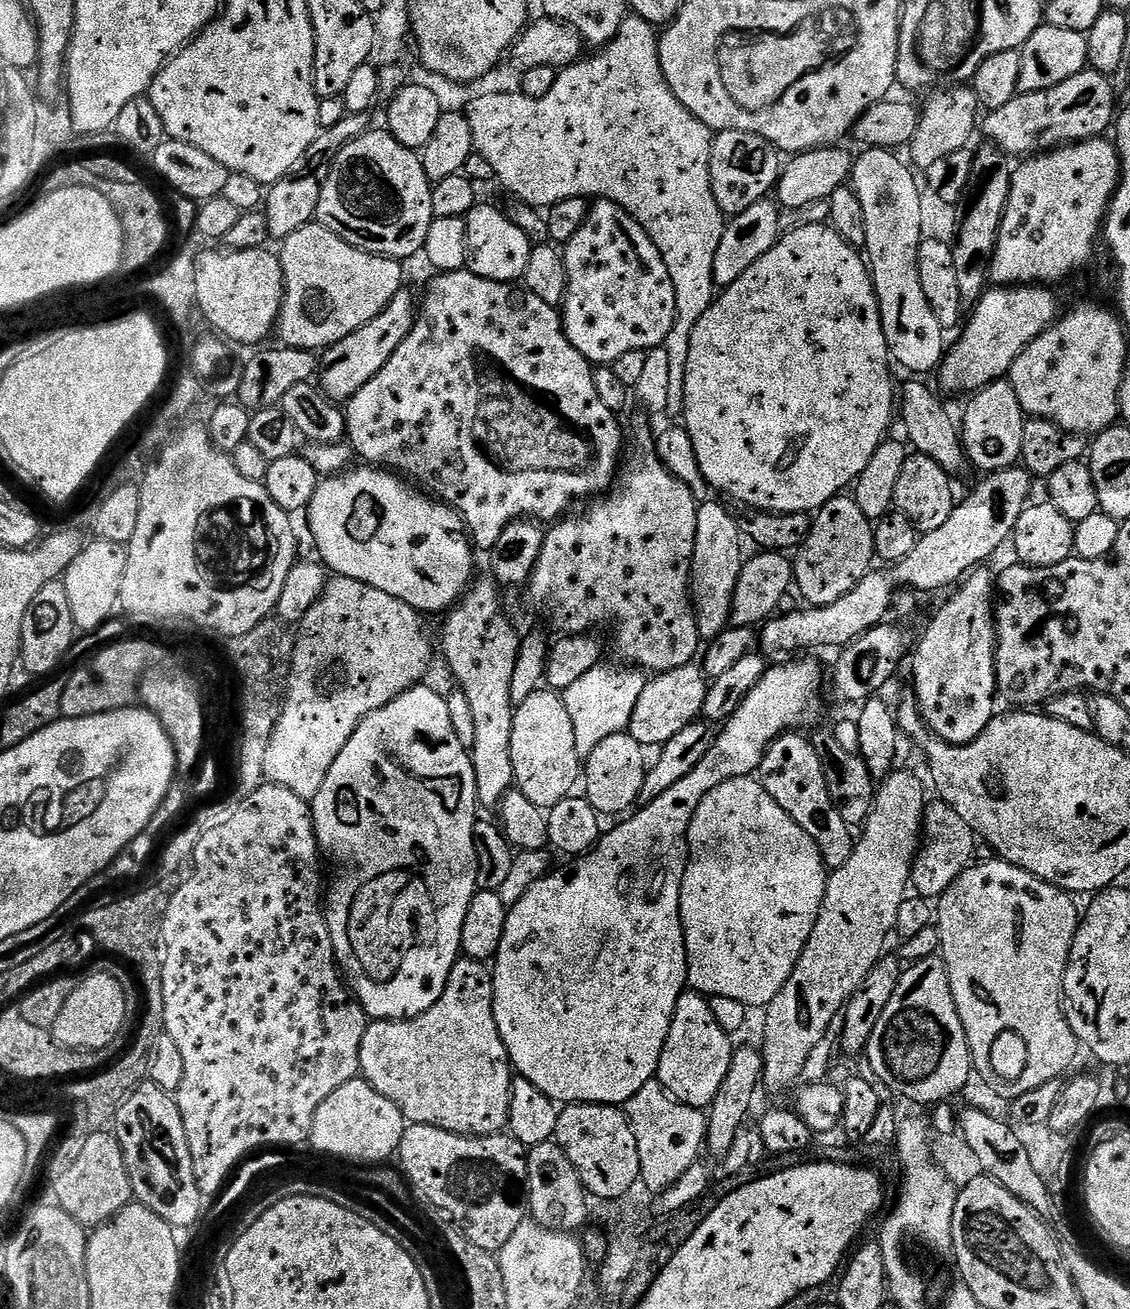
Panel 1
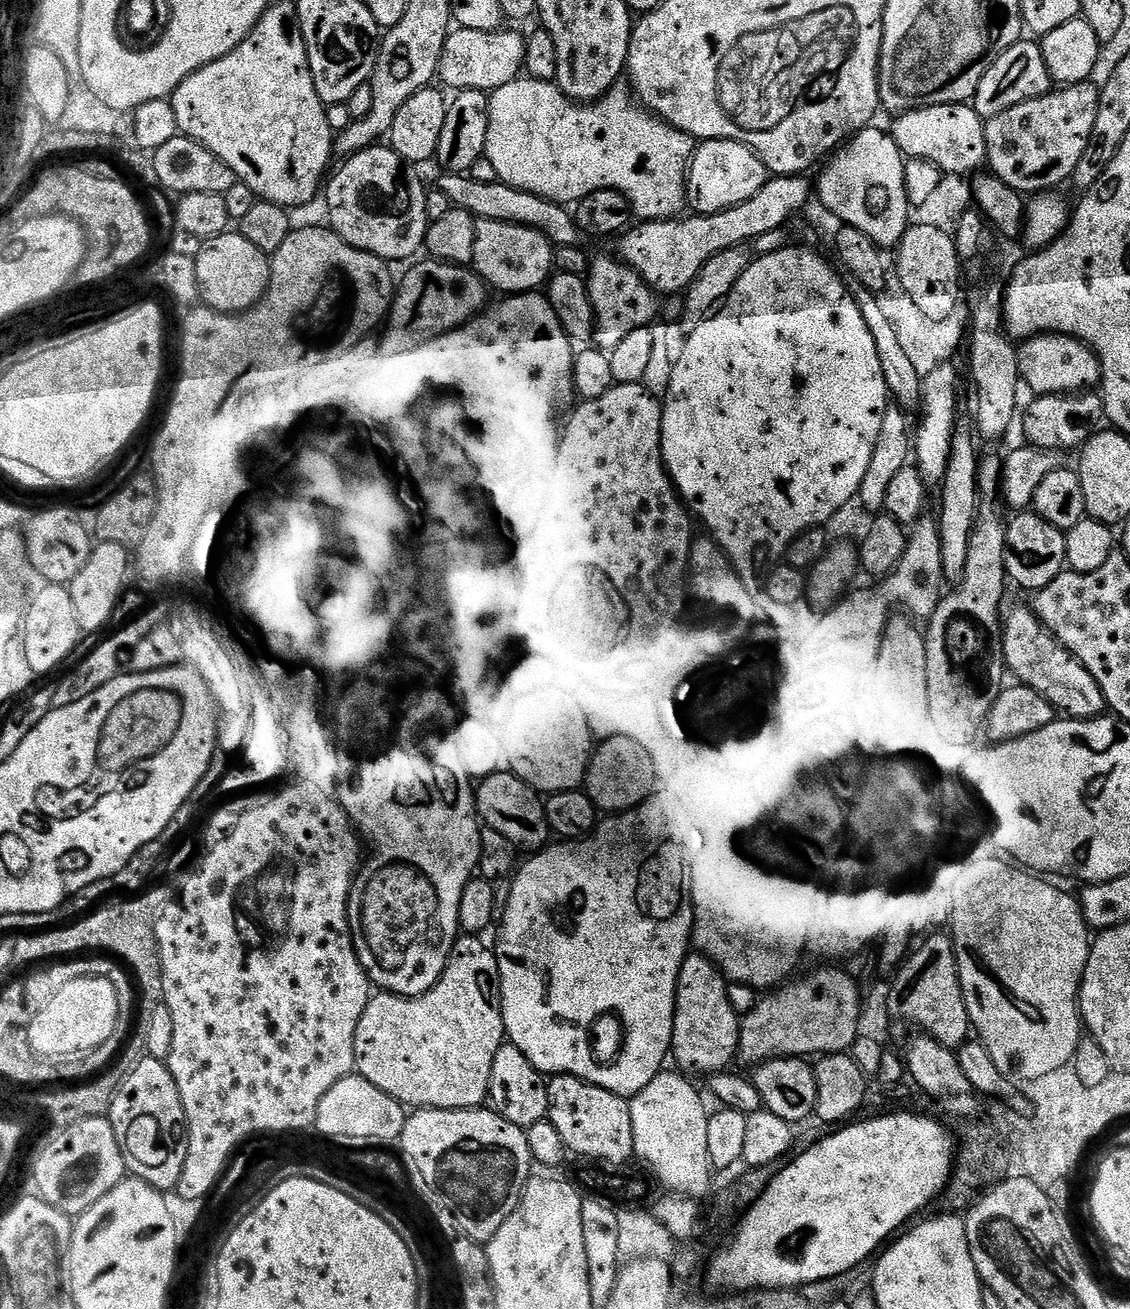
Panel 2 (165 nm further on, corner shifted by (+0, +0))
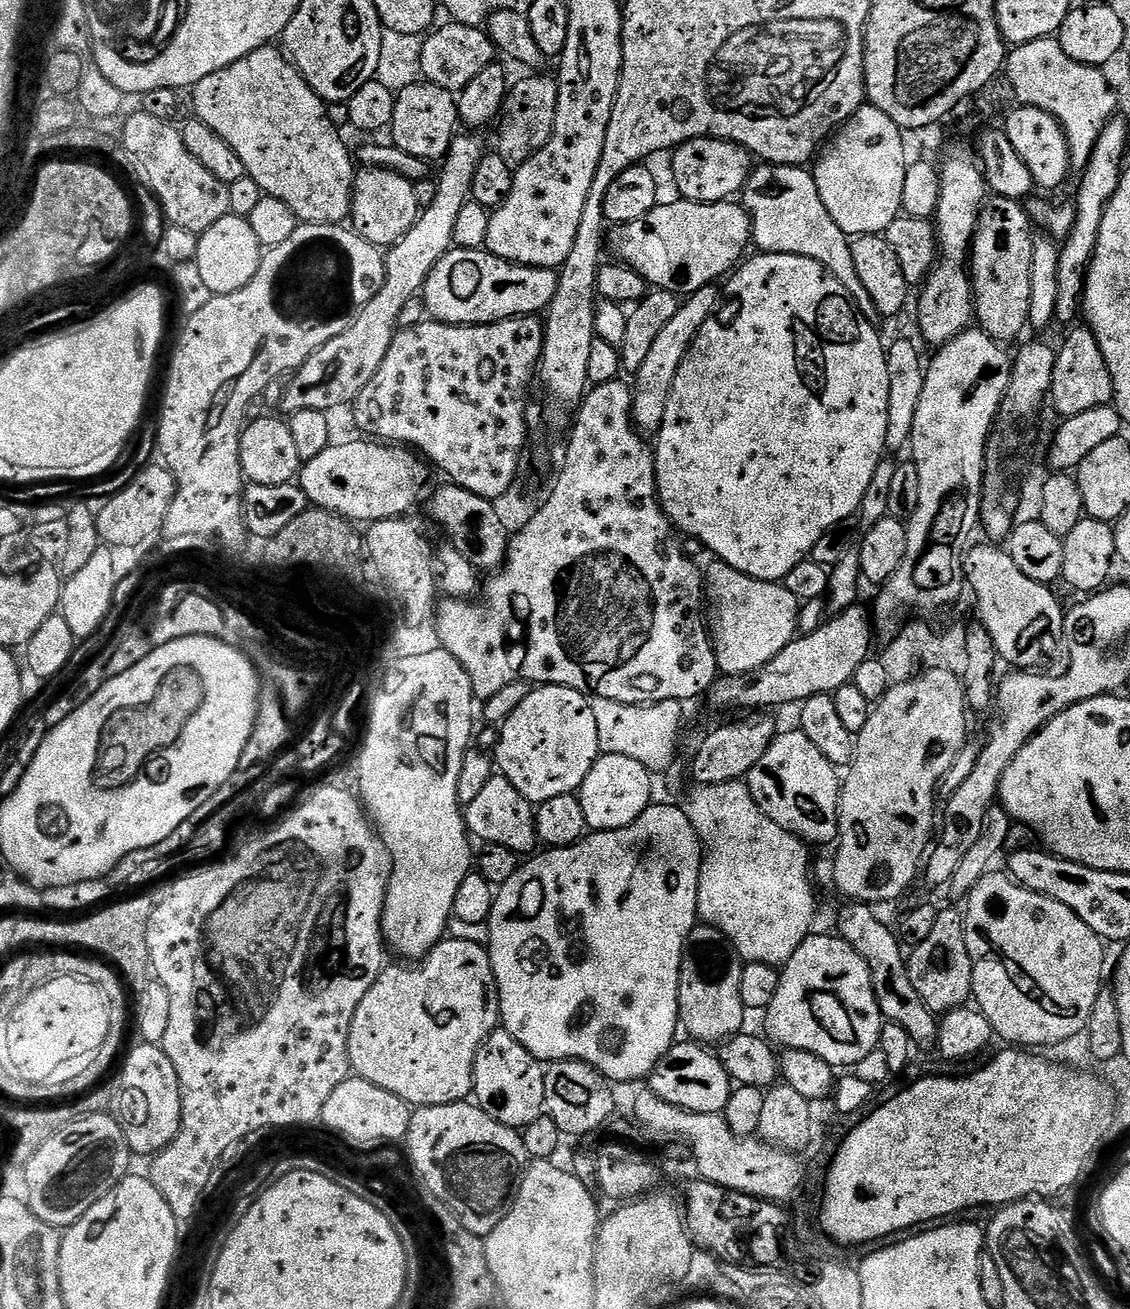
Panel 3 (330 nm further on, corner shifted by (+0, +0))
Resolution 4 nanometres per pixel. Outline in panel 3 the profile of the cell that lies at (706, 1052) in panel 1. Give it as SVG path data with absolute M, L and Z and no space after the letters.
M697 926L692 929L680 971L680 1022L693 1041L716 1046L741 1035L743 1028L740 1027L746 1015L740 989L744 966L745 961L717 928Z

